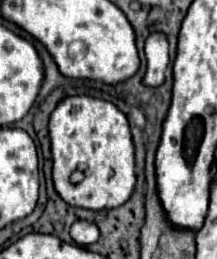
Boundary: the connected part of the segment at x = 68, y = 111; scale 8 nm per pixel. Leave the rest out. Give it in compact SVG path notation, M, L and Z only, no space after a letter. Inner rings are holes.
M88 96L66 98L50 116L50 142L52 160L54 160L54 168L52 168L54 188L69 205L89 210L104 210L104 208L116 208L132 196L134 182L136 182L134 144L132 144L126 116L112 102L104 102L104 100L96 100ZM74 170L84 172L84 180L80 184L68 182Z

